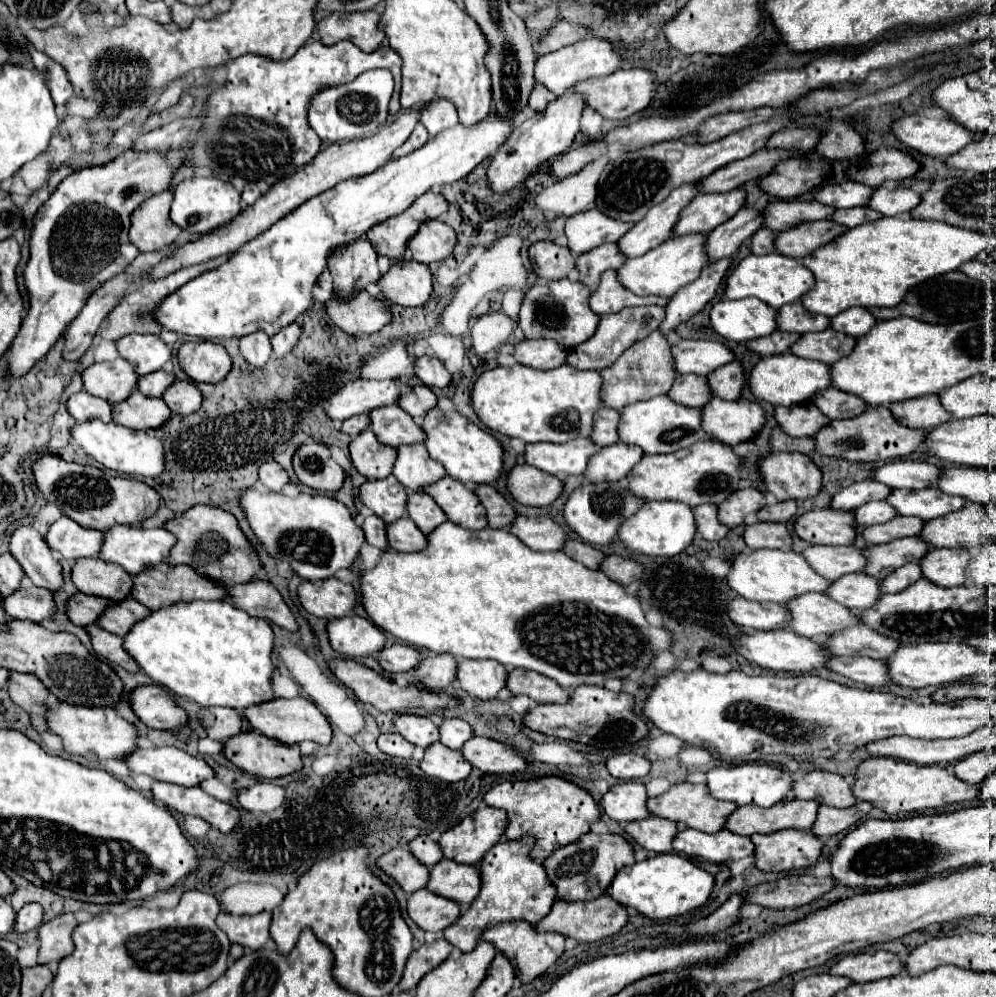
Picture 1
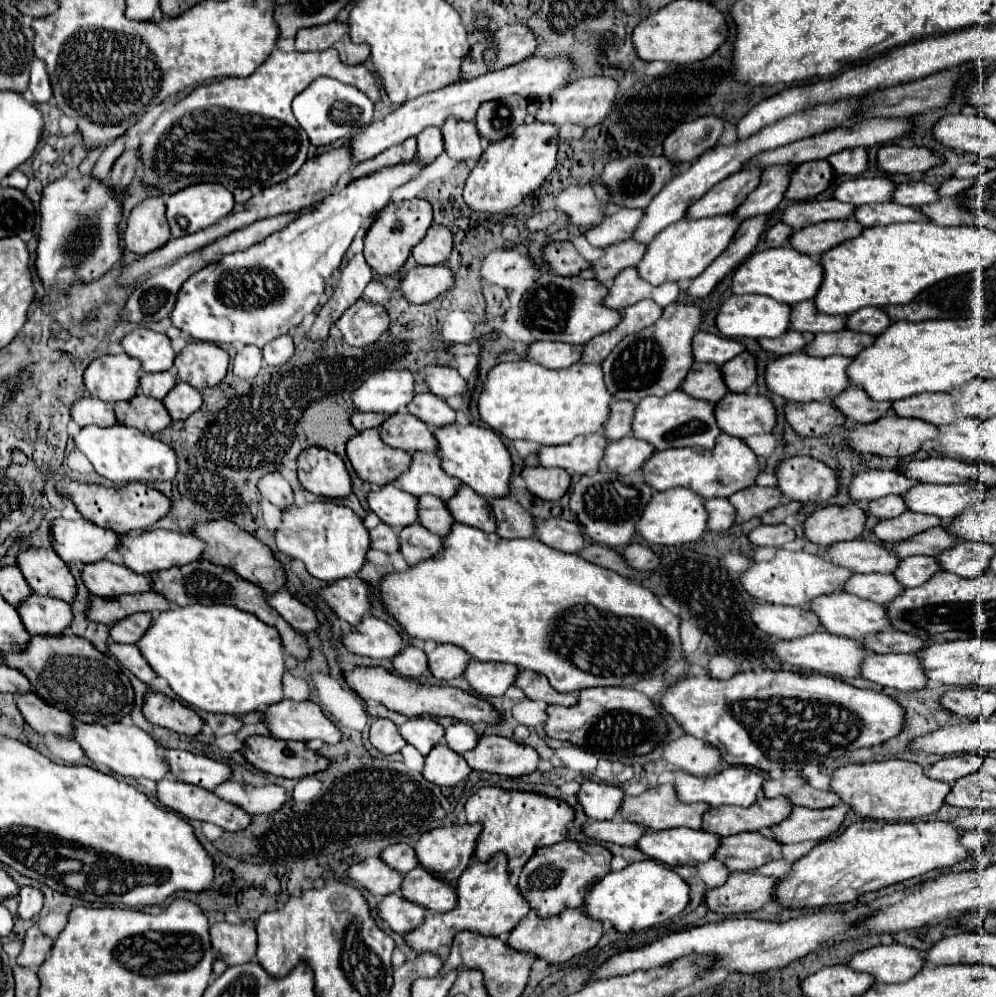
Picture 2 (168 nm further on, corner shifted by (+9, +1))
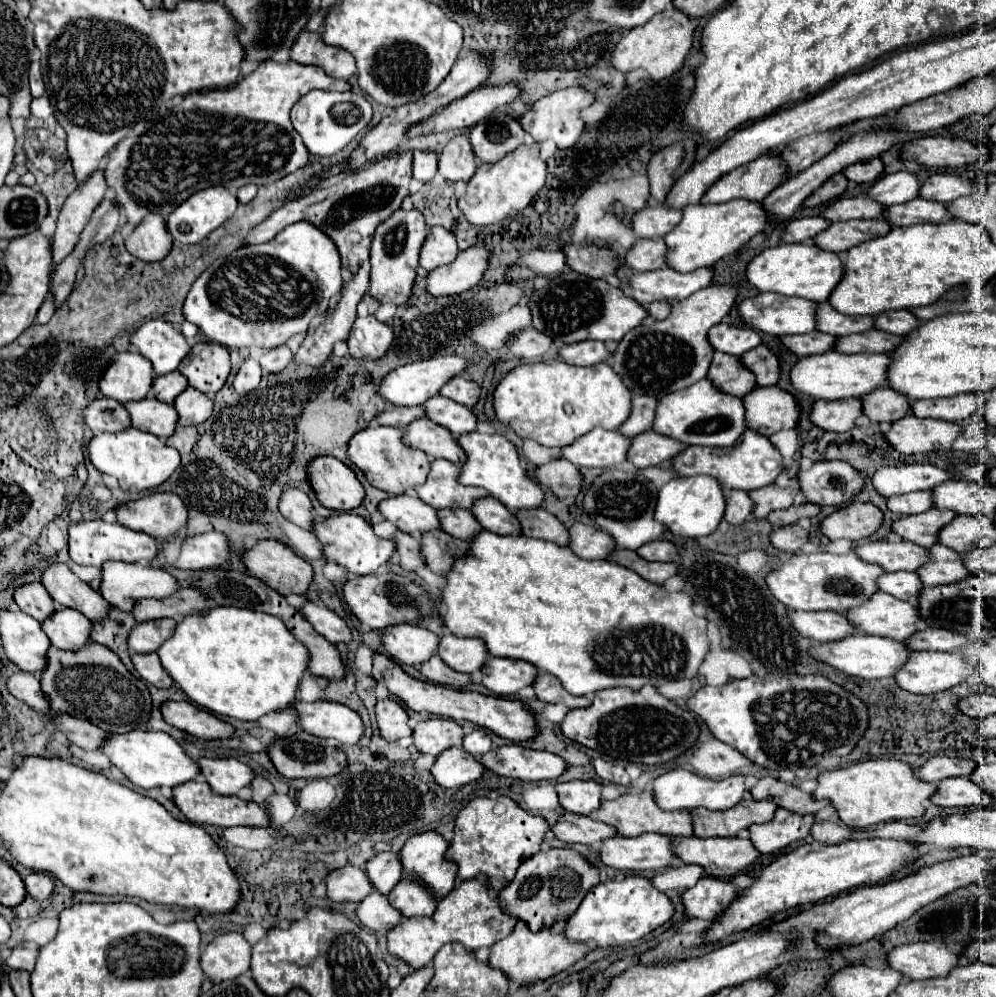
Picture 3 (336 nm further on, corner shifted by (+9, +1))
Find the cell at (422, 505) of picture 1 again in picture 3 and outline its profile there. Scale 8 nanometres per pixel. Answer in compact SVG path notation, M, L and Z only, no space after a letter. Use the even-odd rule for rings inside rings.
M442 509L438 511L438 517L446 533L464 541L472 541L482 531L482 525L466 509Z

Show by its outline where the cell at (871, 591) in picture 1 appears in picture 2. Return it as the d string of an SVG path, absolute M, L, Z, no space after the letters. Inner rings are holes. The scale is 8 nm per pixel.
M856 573L842 585L842 591L858 595L860 599L866 599L866 601L886 605L896 597L896 593L902 591L902 585L898 585L894 575L890 575L890 573L888 575L884 575L884 573L858 575Z

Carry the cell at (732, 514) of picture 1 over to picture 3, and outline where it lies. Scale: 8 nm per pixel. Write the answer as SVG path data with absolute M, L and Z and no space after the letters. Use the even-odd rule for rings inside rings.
M768 485L752 491L750 497L754 497L754 503L756 503L754 515L762 519L762 517L768 517L770 511L788 509L794 503L796 493L798 493L798 487L778 487L778 485Z

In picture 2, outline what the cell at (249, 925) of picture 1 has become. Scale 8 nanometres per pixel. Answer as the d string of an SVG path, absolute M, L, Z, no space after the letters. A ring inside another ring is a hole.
M226 921L214 923L210 937L216 957L224 959L228 965L242 965L256 957L256 927L252 921L238 925Z

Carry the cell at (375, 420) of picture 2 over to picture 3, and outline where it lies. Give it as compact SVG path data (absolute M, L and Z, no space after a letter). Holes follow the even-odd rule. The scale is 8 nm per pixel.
M422 405L418 407L394 407L394 409L388 409L384 413L378 415L378 421L380 425L392 425L392 427L408 427L412 421L424 417L426 411Z

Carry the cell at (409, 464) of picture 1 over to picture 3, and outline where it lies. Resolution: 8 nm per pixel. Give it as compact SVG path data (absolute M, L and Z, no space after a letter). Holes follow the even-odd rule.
M432 461L432 469L424 485L416 487L416 493L422 501L432 505L434 509L472 509L474 501L488 497L486 489L464 487L456 479L460 475L460 467L446 461Z

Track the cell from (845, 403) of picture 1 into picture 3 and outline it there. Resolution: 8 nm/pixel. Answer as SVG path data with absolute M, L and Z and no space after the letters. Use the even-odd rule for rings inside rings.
M880 387L872 395L862 397L864 415L874 423L894 423L908 415L910 399L890 387Z

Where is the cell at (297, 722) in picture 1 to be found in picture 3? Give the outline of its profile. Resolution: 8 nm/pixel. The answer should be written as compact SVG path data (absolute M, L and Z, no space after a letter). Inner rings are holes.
M314 701L314 703L294 703L298 715L300 715L300 725L304 731L316 735L316 737L334 737L340 743L354 745L360 741L364 735L364 723L362 717L334 701Z

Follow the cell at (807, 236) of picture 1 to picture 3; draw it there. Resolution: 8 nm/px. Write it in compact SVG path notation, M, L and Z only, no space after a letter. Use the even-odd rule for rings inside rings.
M862 219L862 221L842 221L832 223L826 231L814 237L814 243L820 249L844 253L864 241L876 239L886 235L892 229L892 225L884 219Z

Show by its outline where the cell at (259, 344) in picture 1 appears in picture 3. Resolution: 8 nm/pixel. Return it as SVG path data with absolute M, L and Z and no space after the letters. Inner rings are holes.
M246 359L244 365L240 367L238 375L234 377L234 389L236 389L236 393L238 395L246 395L246 393L254 391L260 385L260 377L262 377L262 373L260 373L258 361Z

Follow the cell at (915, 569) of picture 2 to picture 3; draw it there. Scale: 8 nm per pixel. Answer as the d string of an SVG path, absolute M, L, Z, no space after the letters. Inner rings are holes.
M936 543L930 547L930 561L918 569L918 575L922 577L922 583L926 587L936 585L950 585L966 579L970 571L964 565L964 555L956 553L954 549Z

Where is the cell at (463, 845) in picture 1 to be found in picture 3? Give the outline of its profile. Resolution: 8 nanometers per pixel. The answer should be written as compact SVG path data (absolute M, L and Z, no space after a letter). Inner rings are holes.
M426 831L408 837L400 851L402 871L408 879L418 879L434 899L446 897L456 883L458 867L444 861L448 841L436 831Z

